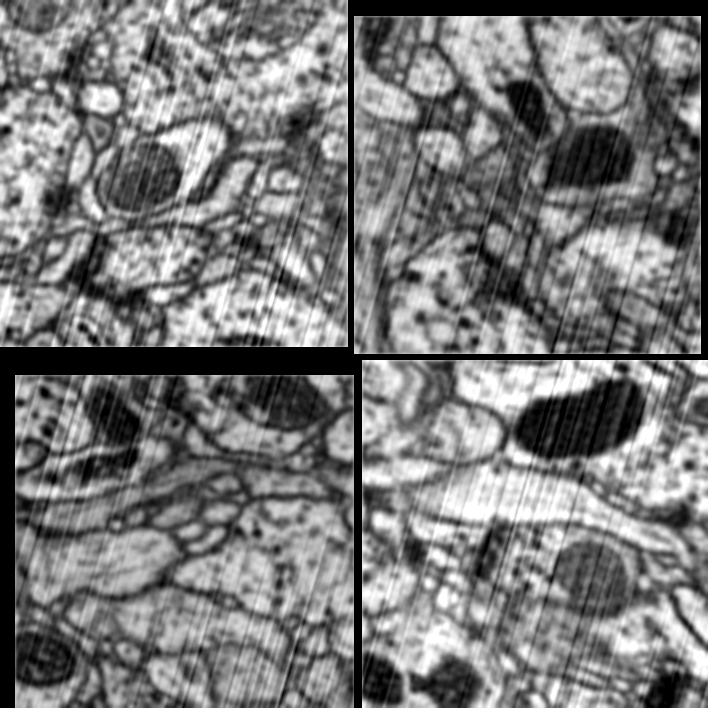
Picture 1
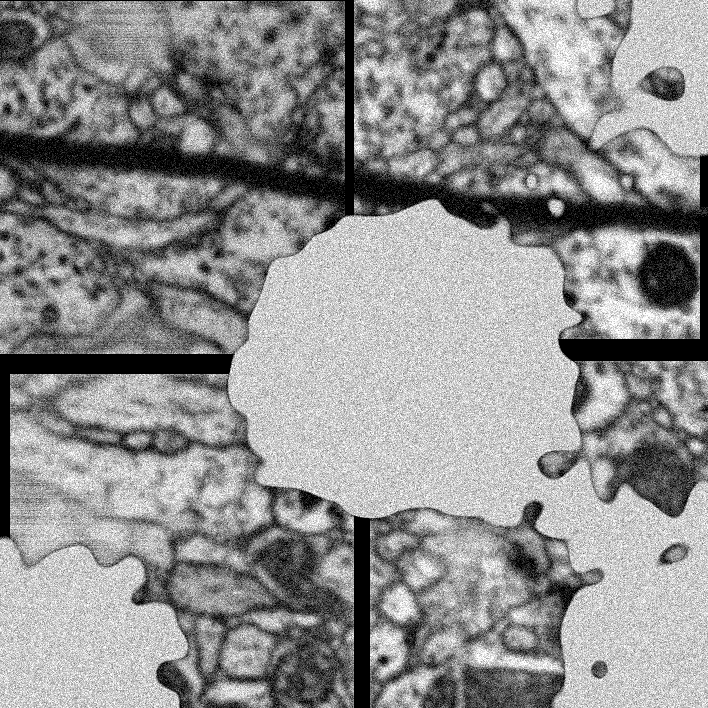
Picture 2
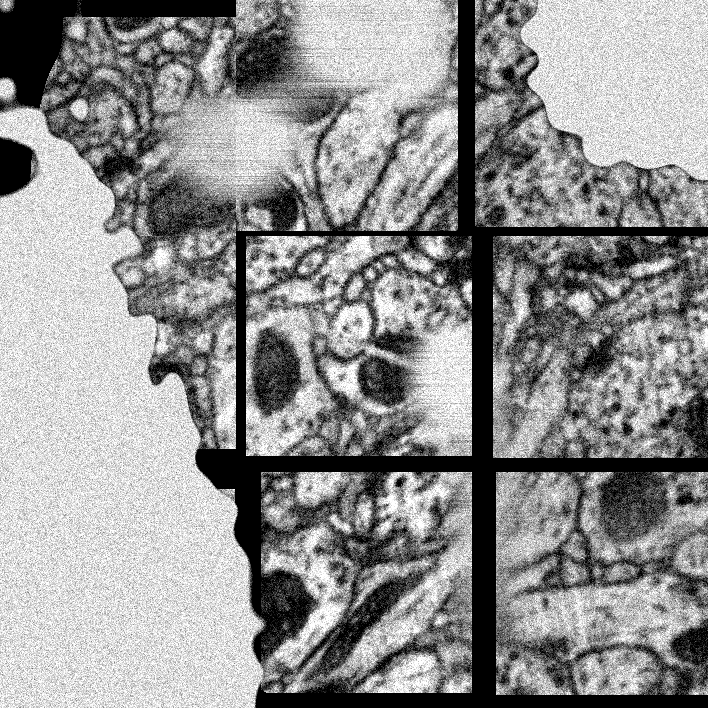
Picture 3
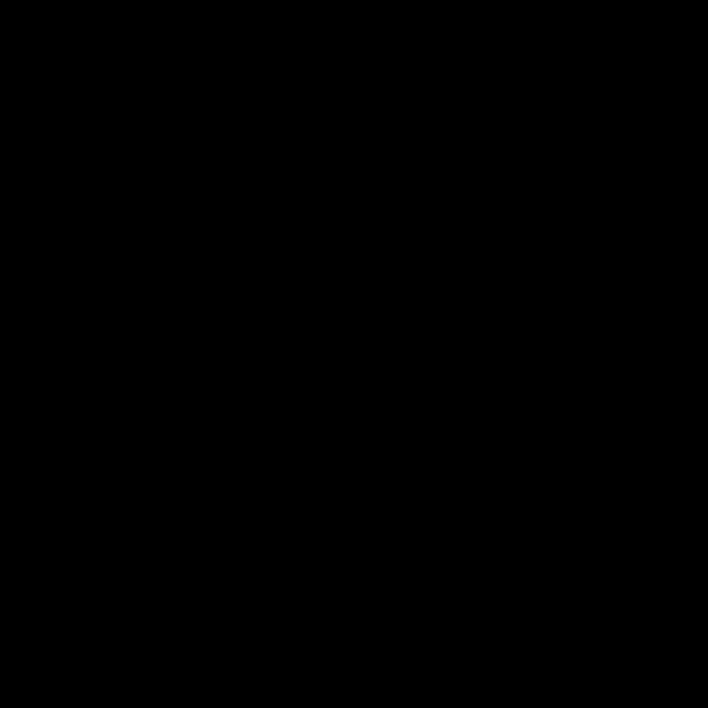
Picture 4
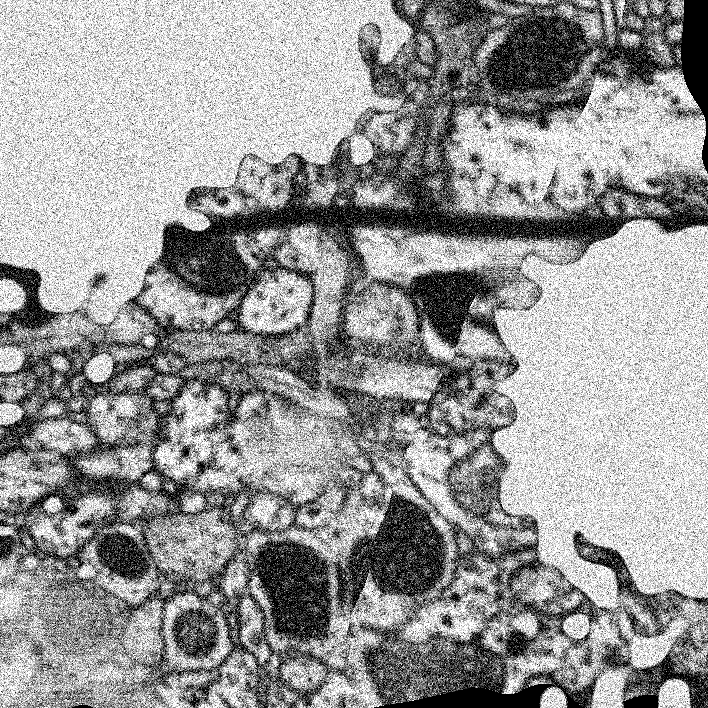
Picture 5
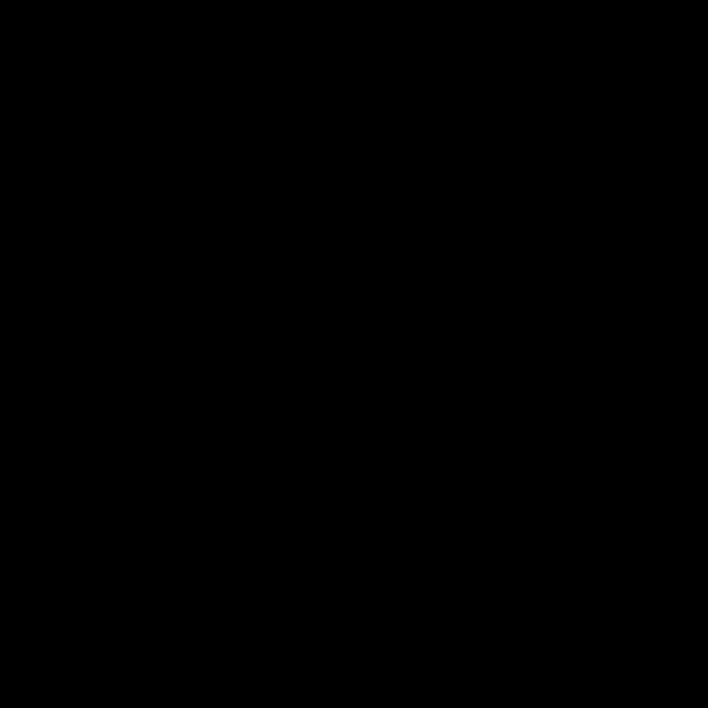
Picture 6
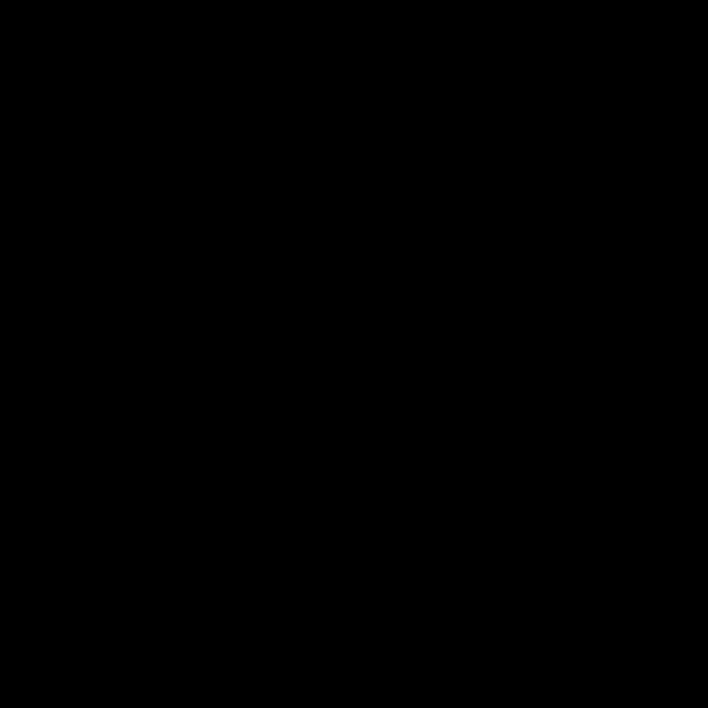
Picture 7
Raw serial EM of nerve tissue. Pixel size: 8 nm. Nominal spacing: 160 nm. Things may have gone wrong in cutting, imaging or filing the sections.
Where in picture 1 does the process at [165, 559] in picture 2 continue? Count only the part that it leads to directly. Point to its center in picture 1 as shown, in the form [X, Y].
[185, 678]

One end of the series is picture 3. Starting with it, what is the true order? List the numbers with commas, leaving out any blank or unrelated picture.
3, 2, 1, 5

